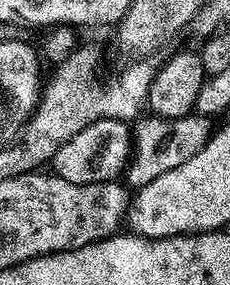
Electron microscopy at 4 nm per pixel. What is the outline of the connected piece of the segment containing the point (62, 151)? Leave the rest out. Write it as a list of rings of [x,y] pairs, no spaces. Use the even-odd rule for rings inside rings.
[[[116,117],[97,119],[97,123],[89,123],[73,139],[61,143],[51,157],[49,169],[54,176],[65,179],[65,183],[101,183],[114,181],[124,172],[128,158],[132,152],[132,130],[128,122],[118,121]]]

